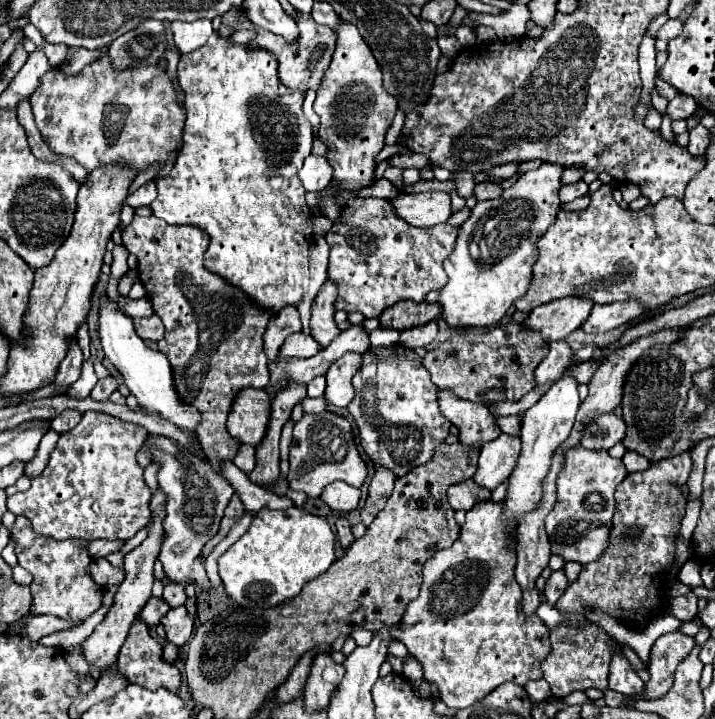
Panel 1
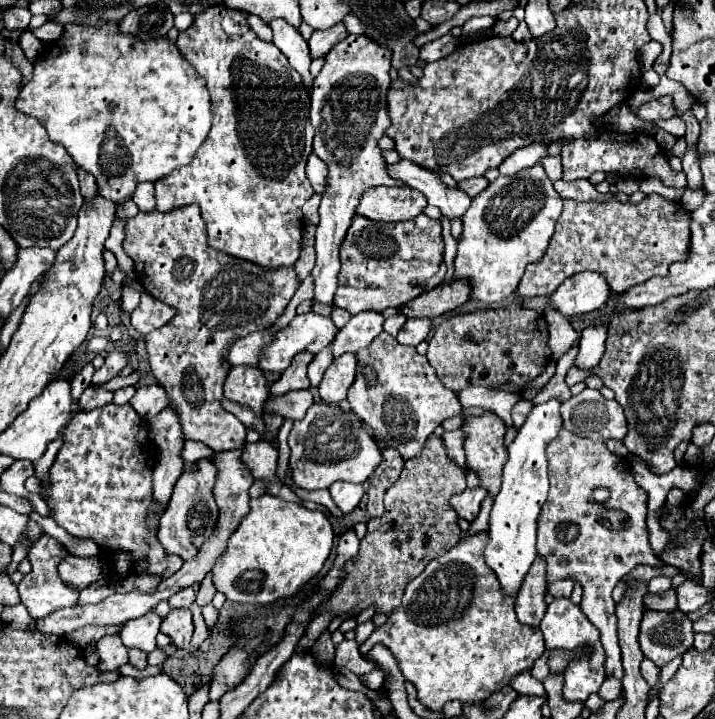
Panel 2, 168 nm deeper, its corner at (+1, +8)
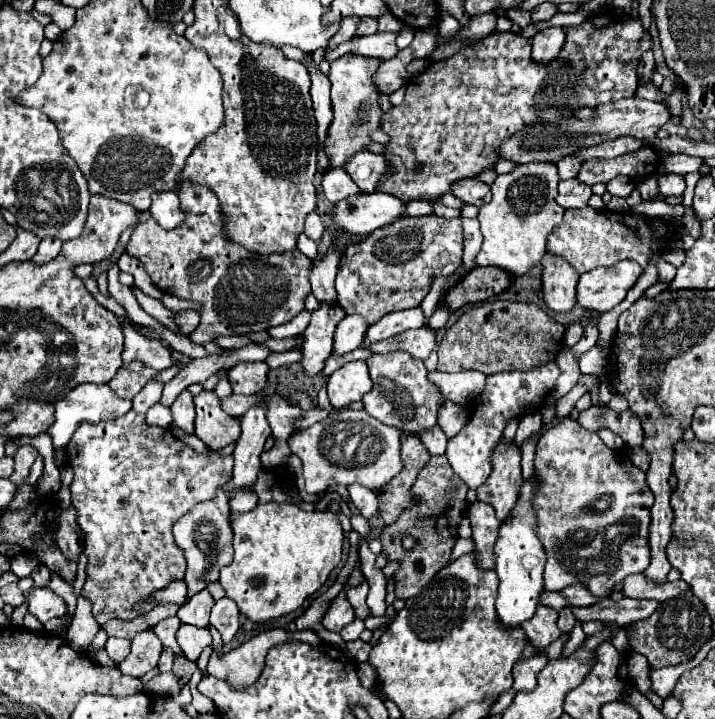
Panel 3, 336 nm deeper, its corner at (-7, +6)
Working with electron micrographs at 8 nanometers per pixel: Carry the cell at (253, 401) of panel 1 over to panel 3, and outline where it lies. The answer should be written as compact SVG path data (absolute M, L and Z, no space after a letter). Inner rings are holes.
M239 362L229 370L233 394L257 394L267 384L269 366L265 362Z

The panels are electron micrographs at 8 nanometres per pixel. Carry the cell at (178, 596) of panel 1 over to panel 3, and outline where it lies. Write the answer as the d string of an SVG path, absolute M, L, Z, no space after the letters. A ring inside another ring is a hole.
M201 590L189 598L185 606L179 608L177 616L183 624L193 624L193 626L209 626L209 612L213 608L215 600L207 590Z

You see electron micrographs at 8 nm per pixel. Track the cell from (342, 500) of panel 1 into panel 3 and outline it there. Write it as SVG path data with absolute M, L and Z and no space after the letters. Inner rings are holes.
M351 484L347 488L347 492L349 492L349 498L351 498L353 506L361 512L363 518L371 518L371 516L377 514L377 496L375 496L375 492L371 492L365 486L357 486L357 484Z

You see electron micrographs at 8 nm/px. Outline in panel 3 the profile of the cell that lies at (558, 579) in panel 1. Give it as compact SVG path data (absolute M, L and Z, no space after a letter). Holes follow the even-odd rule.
M567 586L561 590L561 594L567 598L567 602L571 606L591 606L597 600L589 594L589 590L585 590L585 586Z

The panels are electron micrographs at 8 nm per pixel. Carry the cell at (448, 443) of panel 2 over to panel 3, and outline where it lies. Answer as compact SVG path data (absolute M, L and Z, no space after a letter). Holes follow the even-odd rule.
M549 362L549 366L541 366L541 370L527 372L505 372L493 374L487 378L487 386L483 394L473 402L471 420L467 426L447 442L447 458L455 474L469 486L479 488L491 472L491 452L499 438L503 436L505 422L513 416L523 416L525 408L541 408L549 392L553 392L555 382L559 378L557 362Z

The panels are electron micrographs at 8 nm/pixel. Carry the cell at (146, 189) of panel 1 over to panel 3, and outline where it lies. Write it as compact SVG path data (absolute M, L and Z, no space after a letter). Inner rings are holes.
M175 190L169 192L157 192L151 196L151 208L149 208L151 216L165 228L171 230L177 224L183 222L183 212L179 208L179 198Z

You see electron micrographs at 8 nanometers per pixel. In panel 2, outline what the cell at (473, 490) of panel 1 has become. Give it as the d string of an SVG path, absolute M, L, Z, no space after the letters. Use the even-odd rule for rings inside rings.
M483 488L465 490L465 492L451 498L451 506L455 508L455 512L461 518L465 518L467 522L473 522L479 514L479 508L481 508L481 502L483 502L485 496L487 496L487 492Z

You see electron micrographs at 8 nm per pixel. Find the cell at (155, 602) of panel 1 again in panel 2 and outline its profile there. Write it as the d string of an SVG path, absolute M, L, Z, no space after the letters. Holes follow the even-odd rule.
M153 610L145 616L141 616L141 618L125 622L119 636L121 636L121 640L127 648L153 652L157 648L155 646L155 636L159 634L159 626L161 626L161 618Z

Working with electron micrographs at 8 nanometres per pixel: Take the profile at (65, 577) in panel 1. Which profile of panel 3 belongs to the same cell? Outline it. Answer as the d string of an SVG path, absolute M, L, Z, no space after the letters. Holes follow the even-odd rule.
M37 588L31 592L29 598L29 612L39 618L41 622L47 622L51 618L67 614L67 604L61 596L57 596L53 590Z

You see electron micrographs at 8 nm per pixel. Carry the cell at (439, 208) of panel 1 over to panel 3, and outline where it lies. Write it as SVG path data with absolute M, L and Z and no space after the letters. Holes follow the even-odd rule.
M359 192L333 208L335 228L365 236L375 228L403 218L407 202L385 192Z

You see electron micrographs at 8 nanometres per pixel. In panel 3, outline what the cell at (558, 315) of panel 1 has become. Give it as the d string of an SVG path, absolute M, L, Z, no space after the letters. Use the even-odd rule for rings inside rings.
M617 262L617 266L605 270L597 268L589 274L581 274L577 284L577 304L597 314L609 312L625 298L639 276L641 266L637 266L637 262Z

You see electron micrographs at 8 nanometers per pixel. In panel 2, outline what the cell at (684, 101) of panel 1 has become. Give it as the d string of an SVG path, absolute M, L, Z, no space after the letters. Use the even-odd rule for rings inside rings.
M661 96L657 100L649 100L645 102L637 112L637 118L645 120L645 122L657 122L657 120L667 120L671 116L675 116L675 108L673 108L673 98L671 96Z

